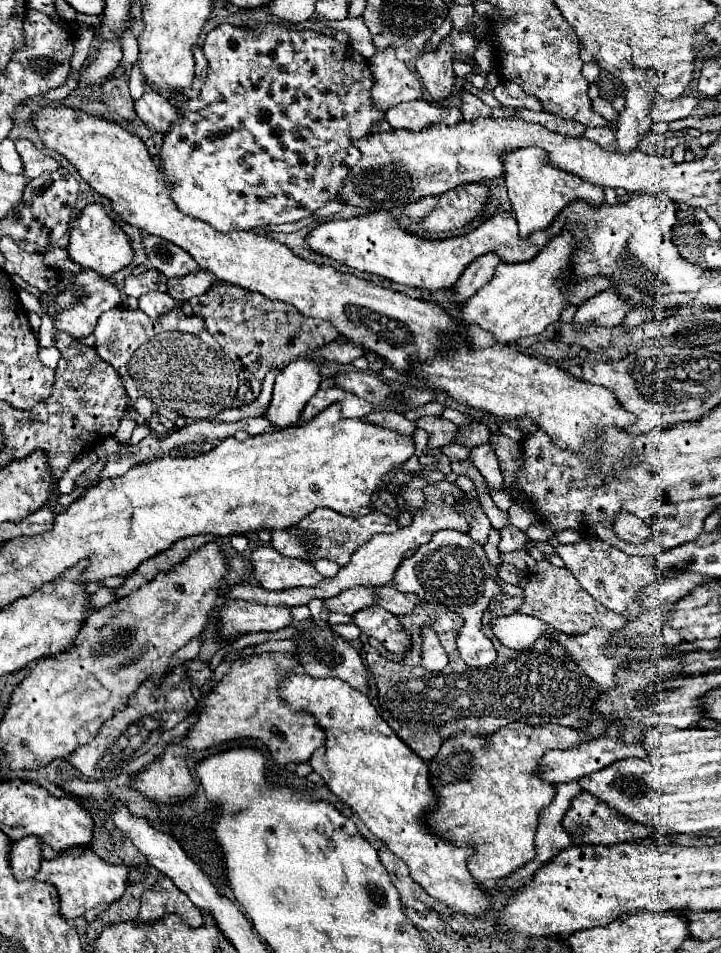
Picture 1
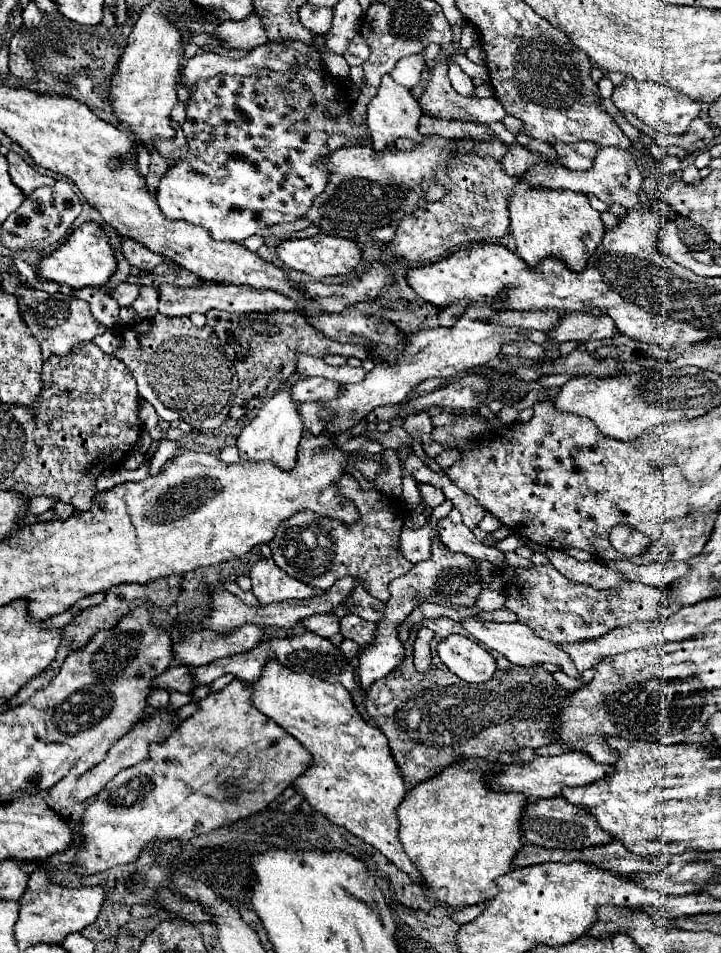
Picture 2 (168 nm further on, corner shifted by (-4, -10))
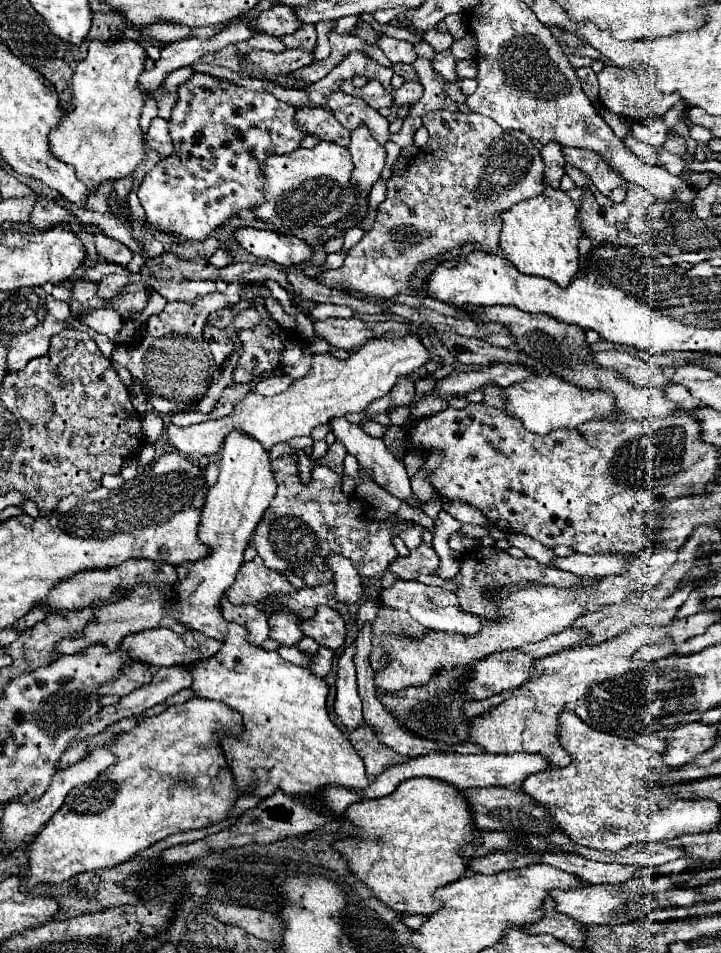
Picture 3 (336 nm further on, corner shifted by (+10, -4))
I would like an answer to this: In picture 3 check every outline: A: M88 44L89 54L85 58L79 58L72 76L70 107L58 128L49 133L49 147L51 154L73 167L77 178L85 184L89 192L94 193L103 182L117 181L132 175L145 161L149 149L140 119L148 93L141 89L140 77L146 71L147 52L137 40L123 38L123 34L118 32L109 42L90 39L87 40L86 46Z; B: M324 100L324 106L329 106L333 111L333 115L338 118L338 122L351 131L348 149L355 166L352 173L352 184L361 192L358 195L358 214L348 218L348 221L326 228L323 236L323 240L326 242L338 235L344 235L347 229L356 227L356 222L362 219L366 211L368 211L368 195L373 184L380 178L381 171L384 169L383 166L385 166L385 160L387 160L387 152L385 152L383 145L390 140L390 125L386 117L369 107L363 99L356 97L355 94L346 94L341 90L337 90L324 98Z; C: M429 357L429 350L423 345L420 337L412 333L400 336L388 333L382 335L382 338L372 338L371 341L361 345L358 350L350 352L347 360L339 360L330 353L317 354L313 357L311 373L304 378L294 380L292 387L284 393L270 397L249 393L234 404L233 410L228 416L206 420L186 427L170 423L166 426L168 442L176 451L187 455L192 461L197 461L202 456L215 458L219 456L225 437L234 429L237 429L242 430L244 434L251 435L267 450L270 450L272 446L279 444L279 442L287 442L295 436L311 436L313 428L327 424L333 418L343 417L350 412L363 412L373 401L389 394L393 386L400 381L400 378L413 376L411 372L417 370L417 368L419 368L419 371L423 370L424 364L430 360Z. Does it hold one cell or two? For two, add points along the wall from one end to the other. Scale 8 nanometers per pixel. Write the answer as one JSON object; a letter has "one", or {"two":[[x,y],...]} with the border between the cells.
{"A":"one","B":{"two":[[351,131],[363,123],[382,145]]},"C":"one"}

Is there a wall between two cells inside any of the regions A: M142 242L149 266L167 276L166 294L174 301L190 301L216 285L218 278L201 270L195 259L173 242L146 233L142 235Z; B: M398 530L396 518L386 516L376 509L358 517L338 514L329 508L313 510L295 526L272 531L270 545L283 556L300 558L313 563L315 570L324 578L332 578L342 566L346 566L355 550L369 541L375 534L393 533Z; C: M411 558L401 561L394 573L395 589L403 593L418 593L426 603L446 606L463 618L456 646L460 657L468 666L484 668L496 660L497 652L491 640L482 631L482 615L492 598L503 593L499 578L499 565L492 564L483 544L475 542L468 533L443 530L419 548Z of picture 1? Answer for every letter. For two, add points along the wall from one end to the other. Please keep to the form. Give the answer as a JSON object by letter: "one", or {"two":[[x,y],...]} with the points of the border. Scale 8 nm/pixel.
{"A":{"two":[[200,269],[184,274],[181,277],[170,277],[168,279]]},"B":{"two":[[313,563],[317,559],[324,557],[333,560],[340,567]]},"C":"one"}

